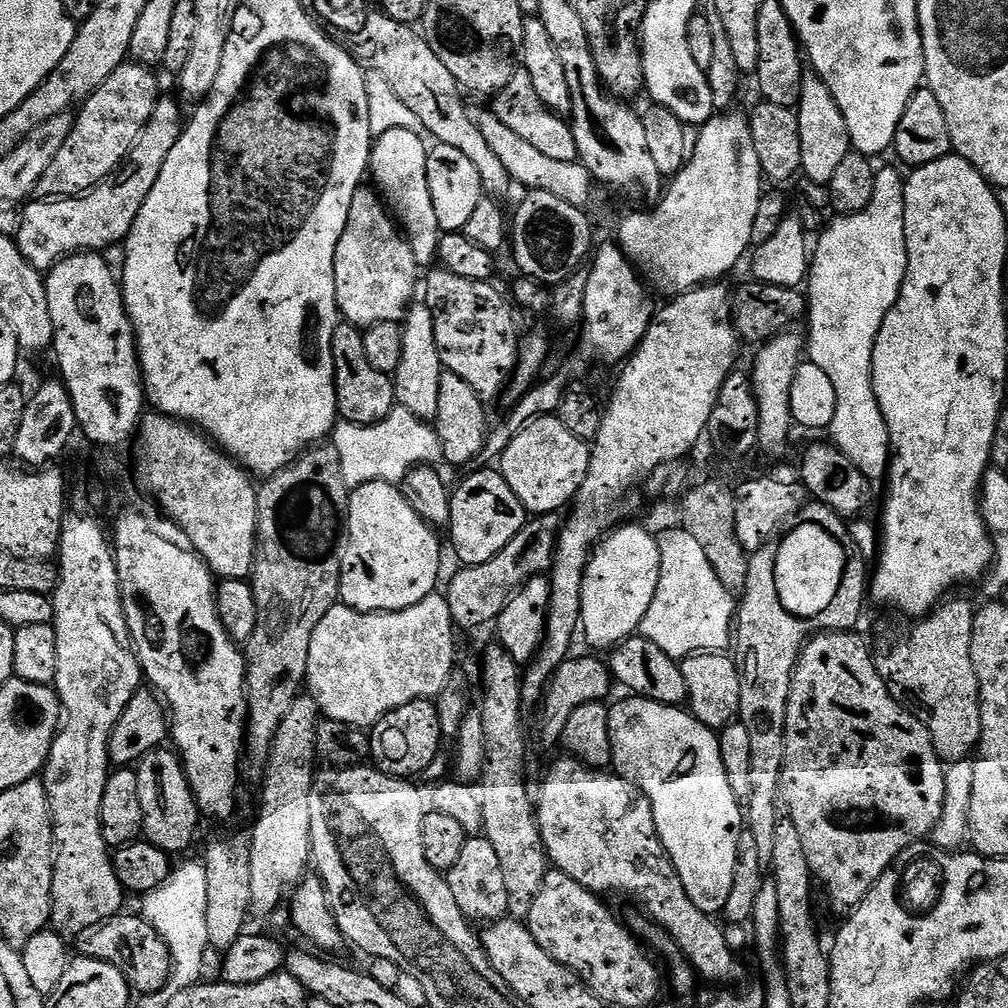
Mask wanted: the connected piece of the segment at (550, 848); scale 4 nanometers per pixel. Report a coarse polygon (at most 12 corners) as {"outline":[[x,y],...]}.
{"outline":[[563,759],[534,808],[551,867],[621,892],[703,979],[736,976],[698,910],[652,803]]}

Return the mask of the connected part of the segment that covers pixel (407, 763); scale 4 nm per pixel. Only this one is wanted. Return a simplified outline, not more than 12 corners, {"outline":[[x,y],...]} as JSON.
{"outline":[[432,700],[406,702],[372,725],[370,760],[397,778],[440,752]]}

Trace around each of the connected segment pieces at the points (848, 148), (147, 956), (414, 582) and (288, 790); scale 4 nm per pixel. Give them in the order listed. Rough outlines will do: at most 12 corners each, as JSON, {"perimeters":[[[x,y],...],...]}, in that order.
{"perimeters":[[[804,73],[795,110],[801,173],[827,186],[853,151],[822,78]],[[140,914],[111,916],[83,955],[119,968],[136,994],[160,992],[172,960]],[[397,485],[348,497],[340,600],[397,612],[438,588],[437,529]],[[318,702],[274,734],[250,835],[255,915],[285,903],[312,860]]]}

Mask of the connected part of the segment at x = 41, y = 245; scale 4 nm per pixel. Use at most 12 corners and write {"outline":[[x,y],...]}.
{"outline":[[154,106],[114,178],[36,198],[14,237],[44,274],[63,257],[127,240],[185,127]]}

